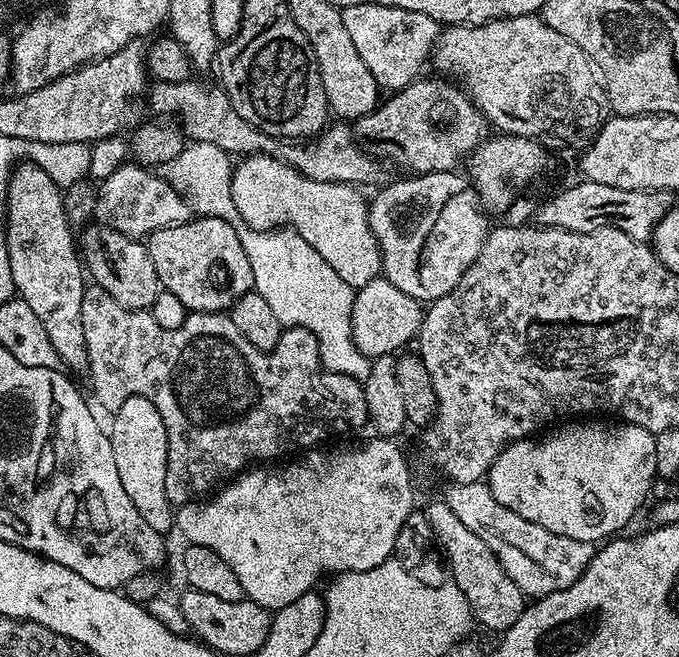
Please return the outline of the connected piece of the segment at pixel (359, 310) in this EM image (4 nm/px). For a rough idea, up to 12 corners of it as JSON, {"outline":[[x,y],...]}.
{"outline":[[381,274],[355,289],[352,337],[369,358],[419,337],[421,301]]}

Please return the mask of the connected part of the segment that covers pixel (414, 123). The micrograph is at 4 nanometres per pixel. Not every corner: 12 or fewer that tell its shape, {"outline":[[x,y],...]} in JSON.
{"outline":[[448,78],[393,91],[354,132],[408,174],[451,172],[485,139]]}

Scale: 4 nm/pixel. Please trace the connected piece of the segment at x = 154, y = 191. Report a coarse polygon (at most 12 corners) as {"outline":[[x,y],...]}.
{"outline":[[135,162],[99,181],[103,227],[147,238],[188,223],[188,203]]}

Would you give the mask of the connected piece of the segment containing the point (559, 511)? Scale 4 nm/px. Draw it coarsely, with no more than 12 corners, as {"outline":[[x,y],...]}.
{"outline":[[637,424],[507,444],[486,483],[566,538],[625,531],[657,479]]}

